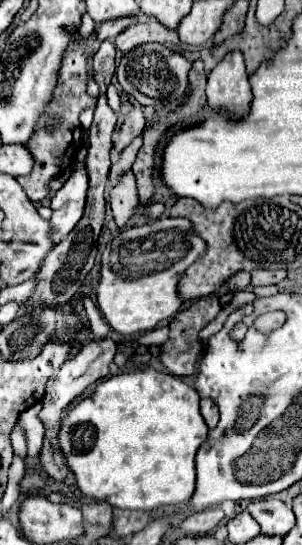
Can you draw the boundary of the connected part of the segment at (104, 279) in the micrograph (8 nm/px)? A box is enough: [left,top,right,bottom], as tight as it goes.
[96,218,204,336]

